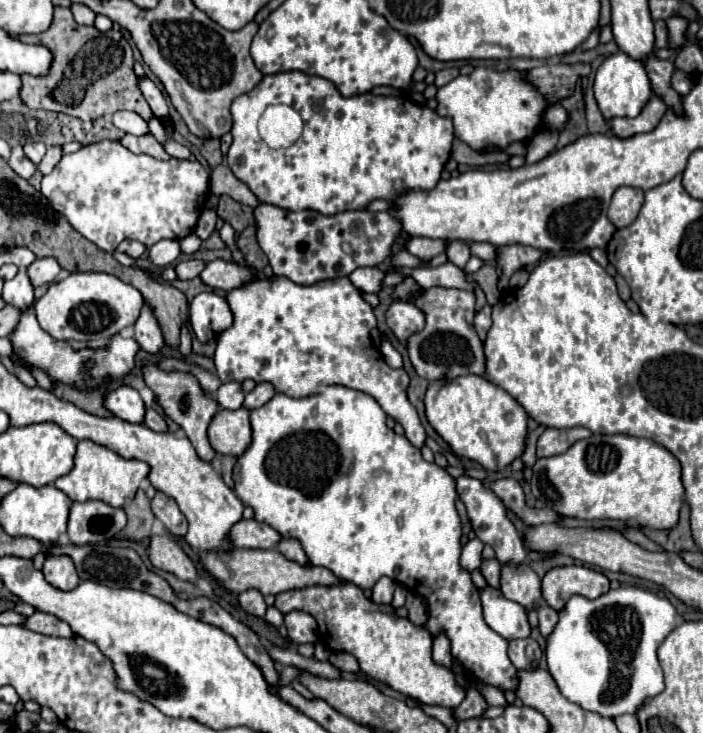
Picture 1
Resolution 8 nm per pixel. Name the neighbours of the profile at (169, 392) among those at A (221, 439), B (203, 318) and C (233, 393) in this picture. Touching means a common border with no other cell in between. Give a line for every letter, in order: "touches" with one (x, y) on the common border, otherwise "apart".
A: touches (207, 434)
B: apart
C: touches (216, 401)

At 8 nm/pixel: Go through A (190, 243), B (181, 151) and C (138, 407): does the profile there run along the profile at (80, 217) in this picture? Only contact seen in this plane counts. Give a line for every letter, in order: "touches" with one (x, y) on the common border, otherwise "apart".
A: touches (186, 235)
B: touches (180, 159)
C: apart

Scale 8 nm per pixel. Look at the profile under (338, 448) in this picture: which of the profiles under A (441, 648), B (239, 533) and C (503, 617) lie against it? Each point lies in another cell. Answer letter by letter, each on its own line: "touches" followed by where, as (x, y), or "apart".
A: touches (448, 640)
B: touches (269, 525)
C: touches (487, 623)

